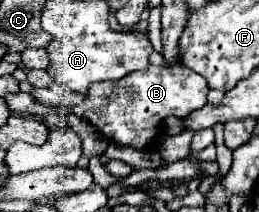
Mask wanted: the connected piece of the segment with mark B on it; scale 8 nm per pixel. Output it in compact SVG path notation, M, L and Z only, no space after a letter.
M149 66L145 72L131 72L121 80L91 84L85 100L69 108L71 114L91 122L109 142L145 150L153 140L153 126L161 126L165 116L183 118L189 112L199 110L207 102L207 92L207 80L187 66Z

